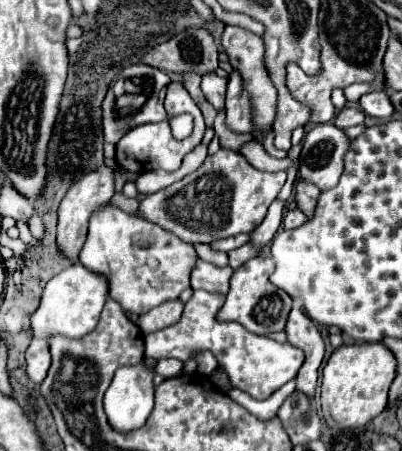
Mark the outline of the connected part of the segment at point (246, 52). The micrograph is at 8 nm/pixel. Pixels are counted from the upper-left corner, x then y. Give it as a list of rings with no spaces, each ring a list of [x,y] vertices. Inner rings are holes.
[[[226,25],[222,33],[222,47],[230,59],[230,65],[236,71],[242,71],[242,87],[246,87],[246,93],[250,95],[250,107],[254,107],[254,135],[252,141],[258,141],[260,133],[266,133],[272,129],[274,115],[276,115],[276,87],[270,83],[270,75],[266,71],[266,61],[264,61],[264,43],[258,35],[242,29],[242,27],[232,27]]]

